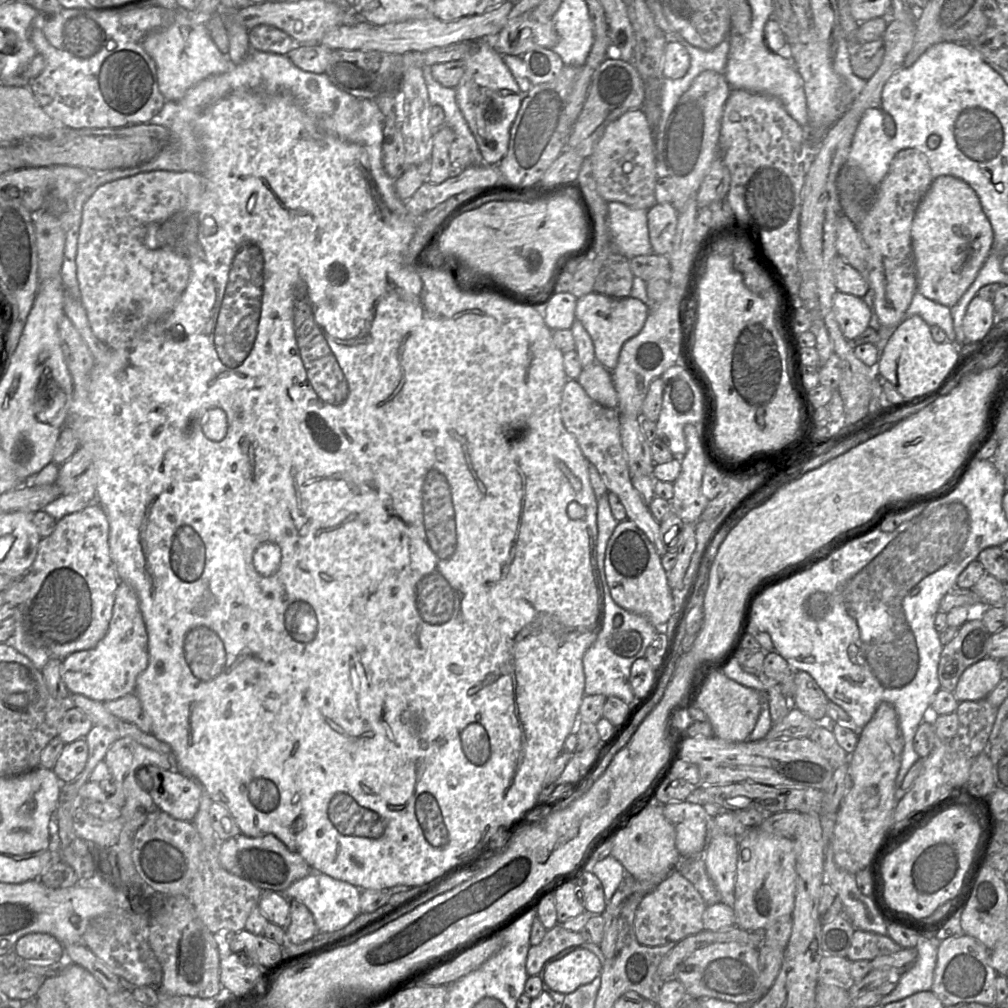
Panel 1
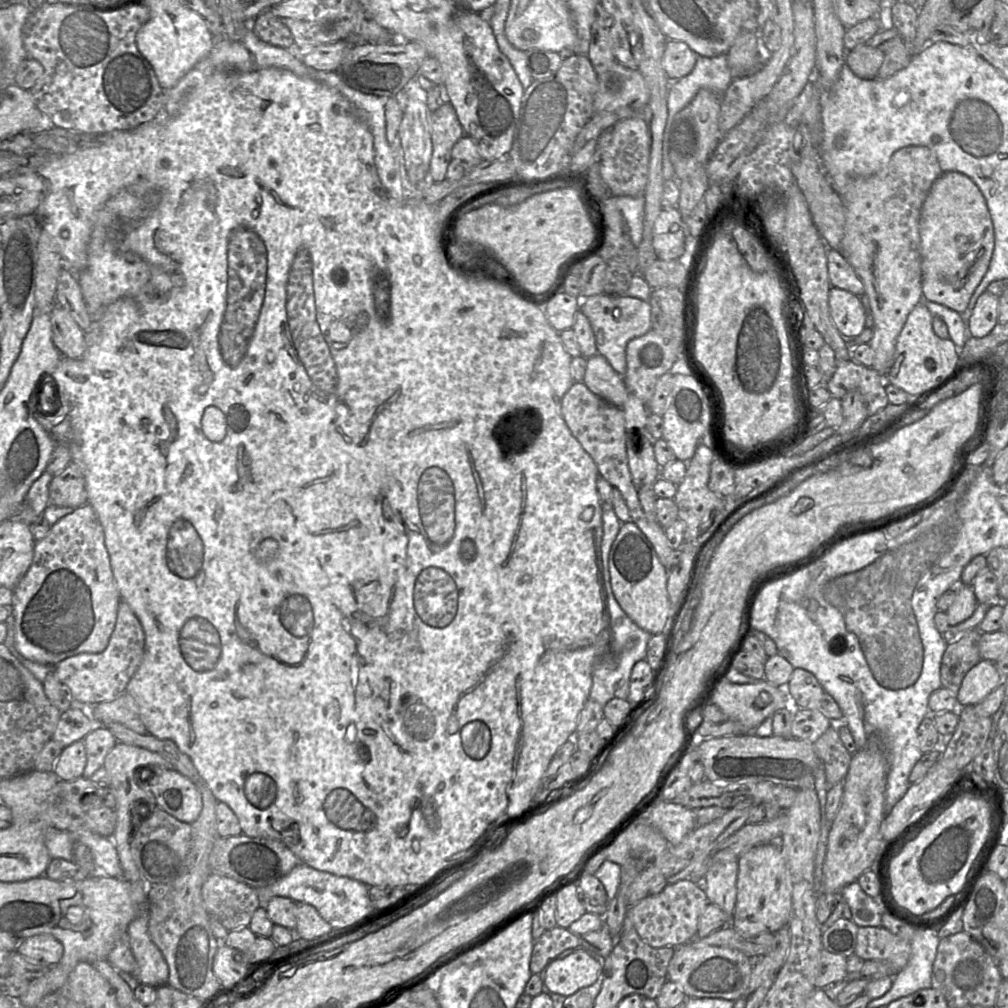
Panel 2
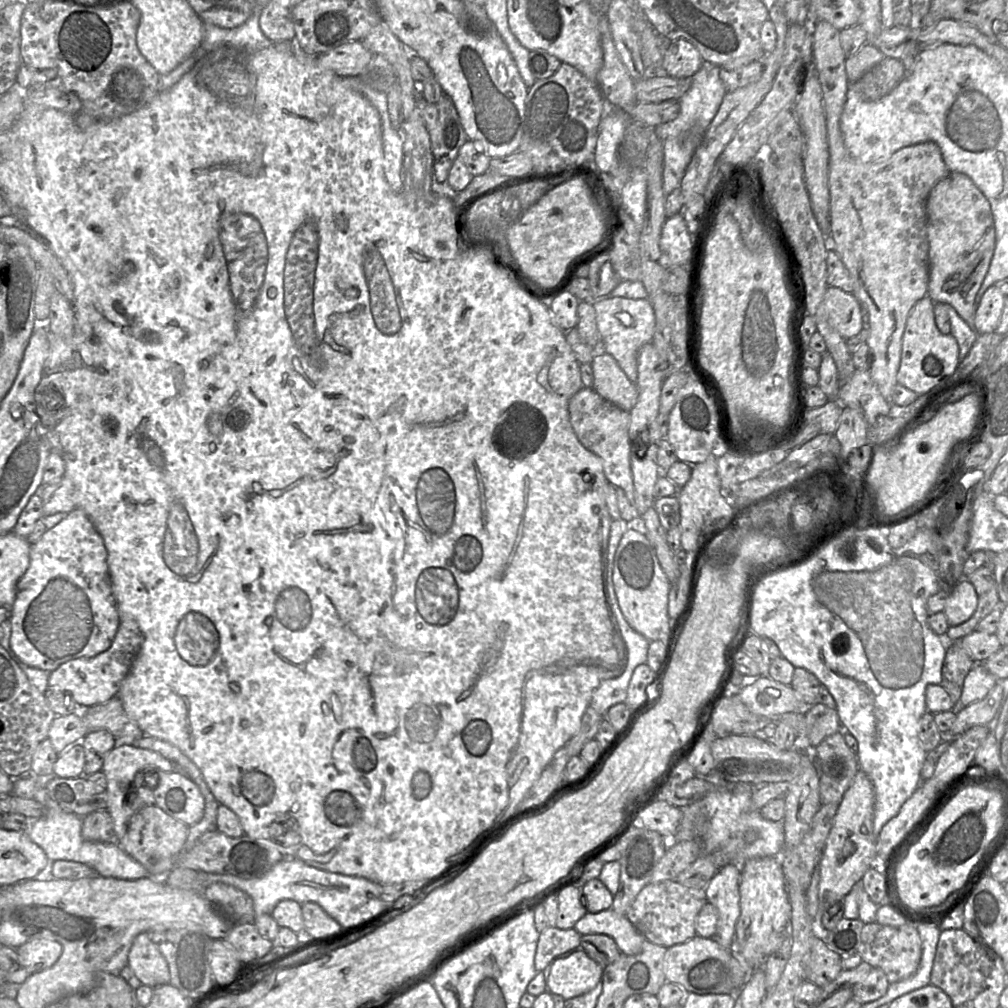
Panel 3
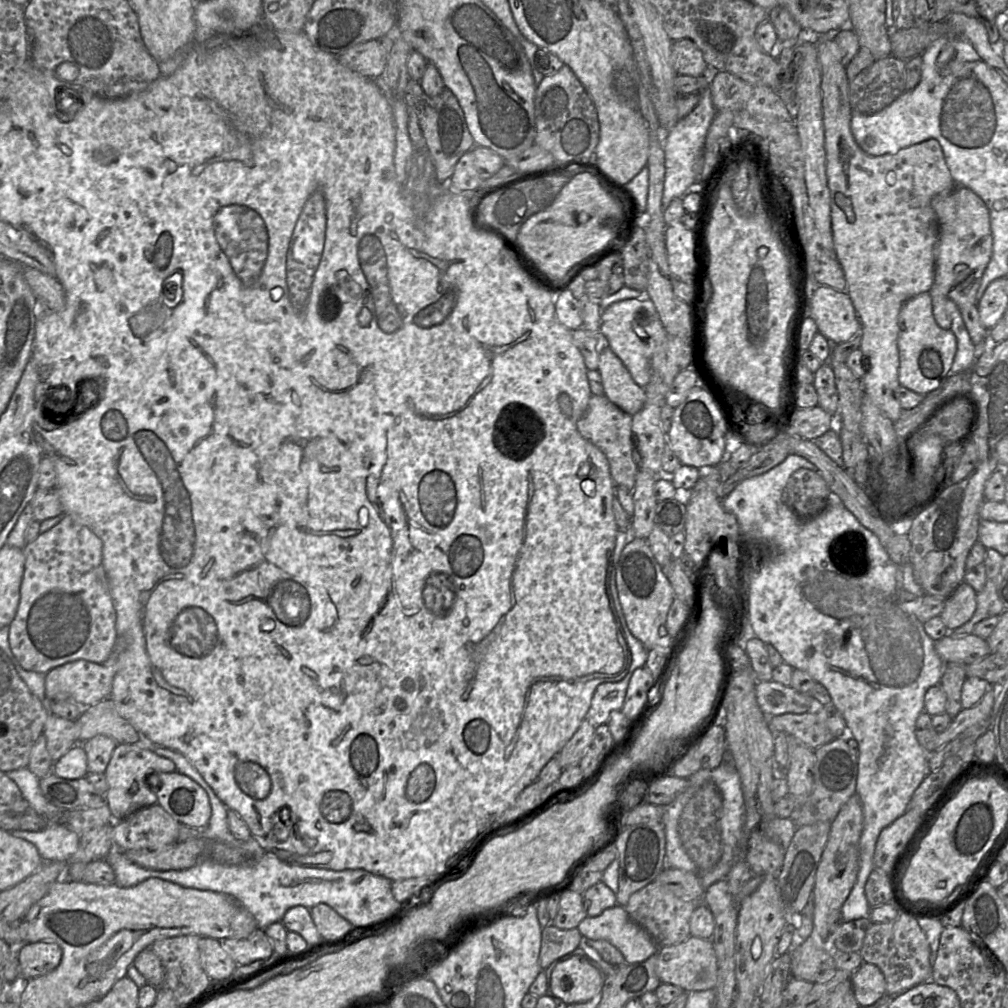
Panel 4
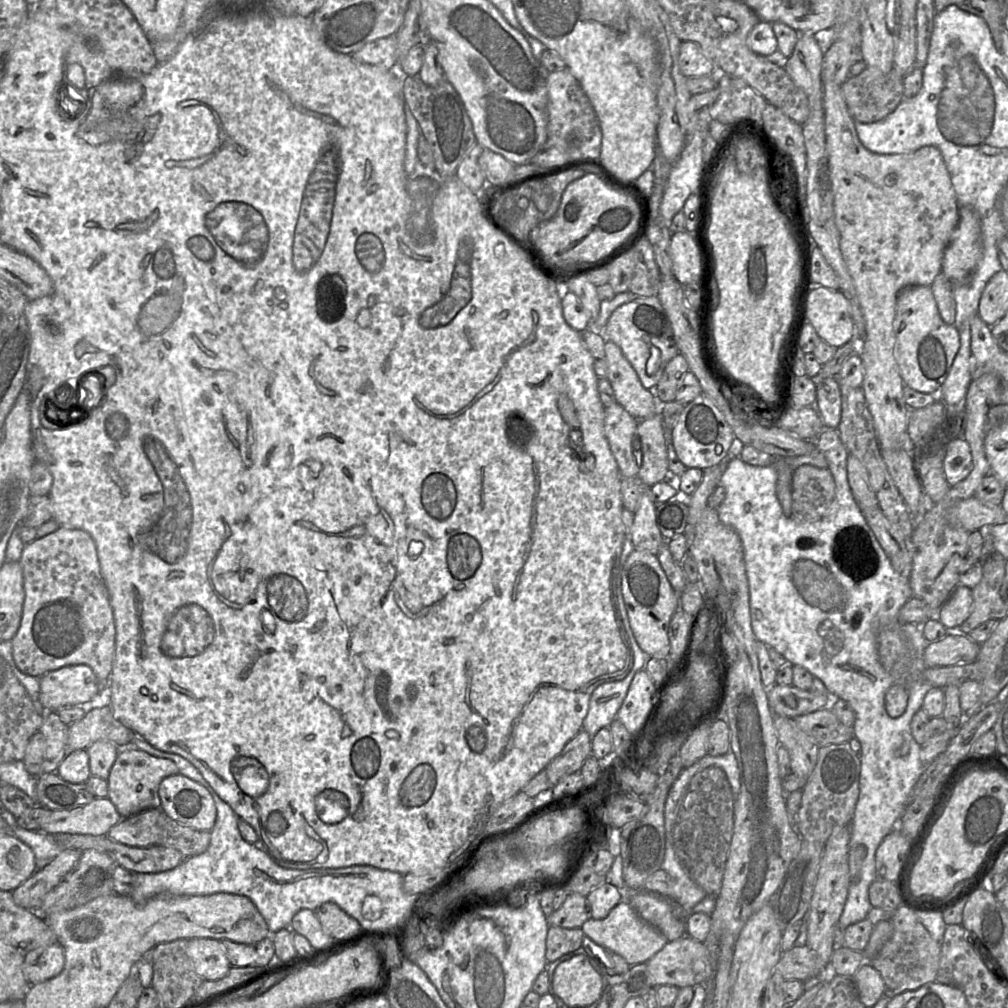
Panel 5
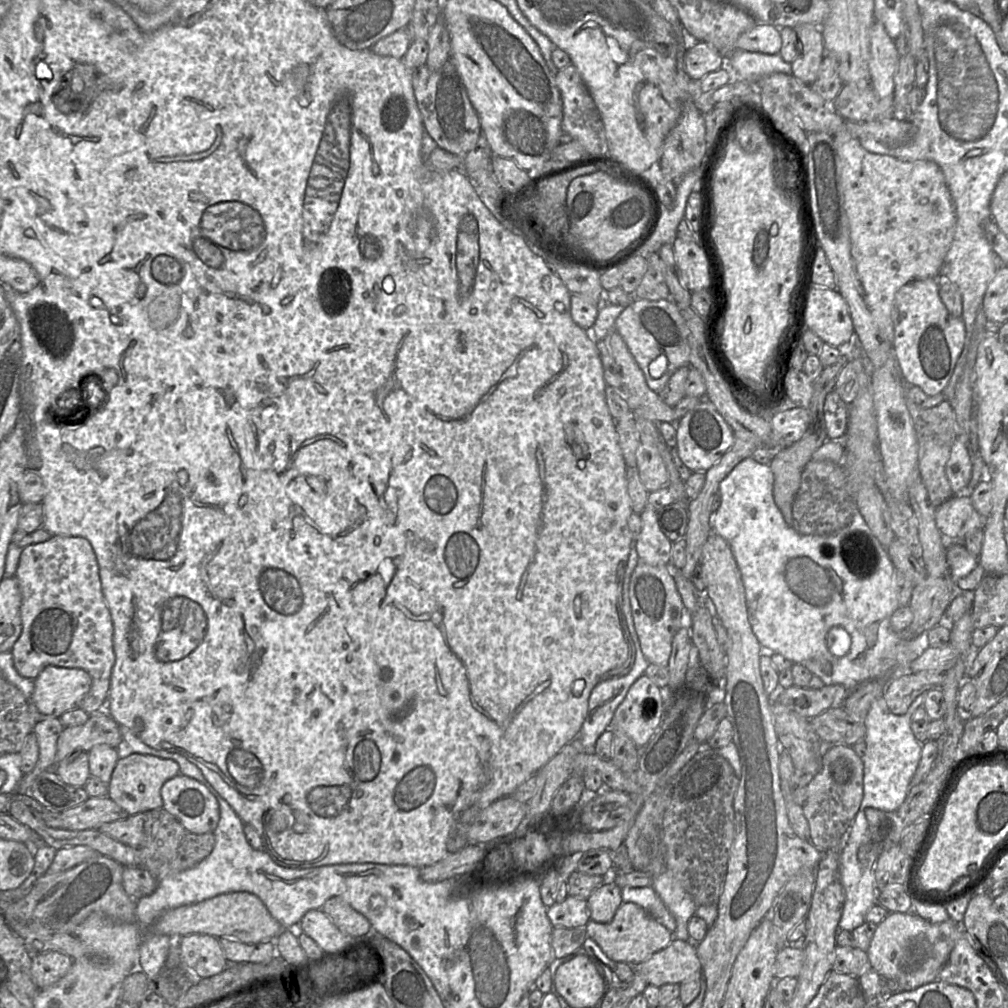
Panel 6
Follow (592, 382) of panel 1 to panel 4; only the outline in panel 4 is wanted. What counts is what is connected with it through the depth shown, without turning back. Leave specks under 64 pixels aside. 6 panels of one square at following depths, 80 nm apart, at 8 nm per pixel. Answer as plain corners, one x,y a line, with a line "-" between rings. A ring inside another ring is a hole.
609,346
600,353
598,371
602,377
604,396
624,412
635,415
646,404
647,394
632,378
622,360

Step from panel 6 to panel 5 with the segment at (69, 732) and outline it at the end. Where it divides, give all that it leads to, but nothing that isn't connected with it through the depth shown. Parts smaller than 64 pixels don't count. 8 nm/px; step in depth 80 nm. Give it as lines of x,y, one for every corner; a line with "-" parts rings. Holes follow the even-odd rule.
105,699
86,707
84,717
69,725
67,753
87,749
96,741
106,740
120,749
131,743
134,732
118,721

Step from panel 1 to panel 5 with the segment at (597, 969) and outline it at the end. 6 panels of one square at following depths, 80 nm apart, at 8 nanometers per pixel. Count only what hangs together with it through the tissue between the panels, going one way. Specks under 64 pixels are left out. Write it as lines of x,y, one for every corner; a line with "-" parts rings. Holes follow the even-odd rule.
579,953
571,959
559,963
553,974
553,987
549,993
558,996
568,1007
584,1007
602,997
608,981
598,973
589,957

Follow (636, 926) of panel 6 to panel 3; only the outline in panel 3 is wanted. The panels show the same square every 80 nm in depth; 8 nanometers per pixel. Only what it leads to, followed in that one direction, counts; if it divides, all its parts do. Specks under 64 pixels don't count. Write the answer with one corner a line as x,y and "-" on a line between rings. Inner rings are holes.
612,908
598,913
587,912
573,927
579,934
605,934
613,938
621,953
633,956
641,952
644,937
628,920
626,915
616,913

